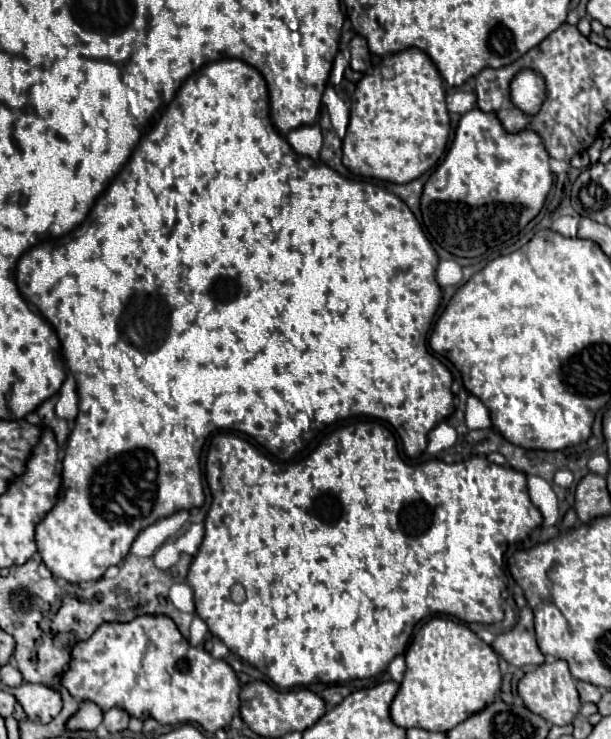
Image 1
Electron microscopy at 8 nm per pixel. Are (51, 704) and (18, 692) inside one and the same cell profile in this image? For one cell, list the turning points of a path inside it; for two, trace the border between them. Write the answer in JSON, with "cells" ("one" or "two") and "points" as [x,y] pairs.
{"cells":"one","points":[[36,696]]}

